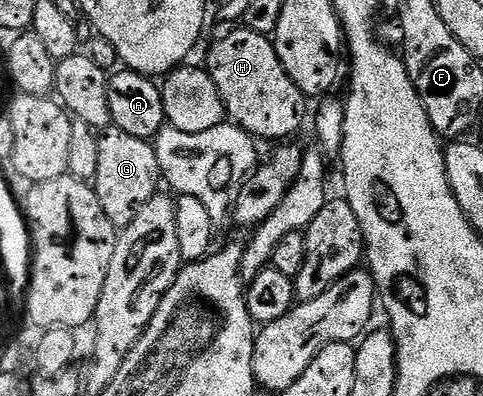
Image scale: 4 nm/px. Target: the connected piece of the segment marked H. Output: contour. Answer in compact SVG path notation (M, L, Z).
M246 26L232 28L235 29L224 40L212 46L205 61L223 99L226 115L260 141L283 142L294 137L291 135L302 126L307 112L308 101L303 91L289 78L285 66L281 66L281 58L277 58L277 50L268 37Z

